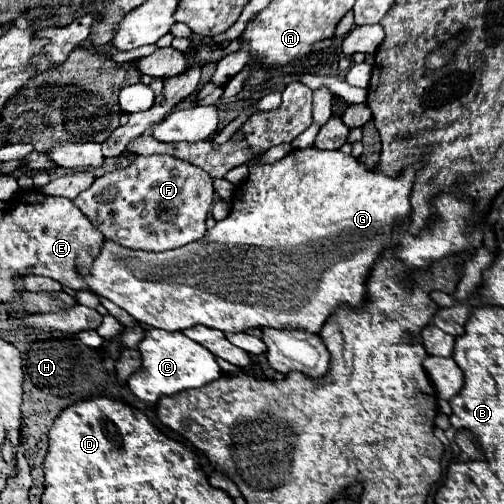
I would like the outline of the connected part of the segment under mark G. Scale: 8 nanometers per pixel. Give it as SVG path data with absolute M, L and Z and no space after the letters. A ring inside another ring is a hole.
M305 148L305 150L293 150L289 152L285 158L273 162L273 164L259 164L255 166L255 160L259 156L253 156L251 160L247 160L249 166L249 178L237 188L235 198L233 198L233 208L229 212L229 216L221 222L217 222L211 230L207 230L207 234L189 244L187 246L187 258L183 260L183 248L179 250L169 250L169 252L141 252L141 250L127 250L111 240L103 240L101 244L101 252L95 258L95 264L91 264L91 268L79 268L79 274L85 276L85 284L87 288L97 294L103 296L111 302L115 302L119 308L123 308L125 312L129 312L139 324L151 326L151 328L159 328L159 330L167 330L167 332L181 332L193 326L207 326L207 328L215 328L221 332L245 332L249 328L303 328L305 332L319 332L323 322L327 320L327 316L343 302L343 304L351 304L355 308L361 308L365 298L367 298L367 288L365 288L365 280L369 270L373 268L377 256L381 254L381 250L385 248L387 242L391 242L393 238L393 226L395 222L407 222L411 216L411 204L409 204L409 194L411 194L411 184L415 180L415 172L421 168L421 164L413 164L409 168L403 170L403 174L399 178L389 178L383 176L381 172L373 172L367 170L361 162L355 162L351 154L343 154L341 150L317 150L317 148ZM209 244L223 244L227 250L203 250L203 246ZM269 256L269 262L277 262L281 264L281 268L277 270L277 274L263 274L265 270L265 260Z

